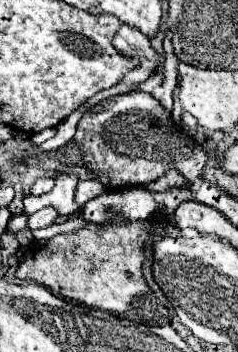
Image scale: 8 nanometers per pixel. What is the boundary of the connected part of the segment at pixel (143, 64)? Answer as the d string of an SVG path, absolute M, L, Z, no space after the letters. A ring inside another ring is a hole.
M121 23L119 31L113 39L113 47L121 55L131 55L131 57L139 59L139 67L133 67L131 71L127 71L127 75L123 75L121 83L141 83L159 65L149 39L141 31L135 31L135 27L131 27L127 23Z

